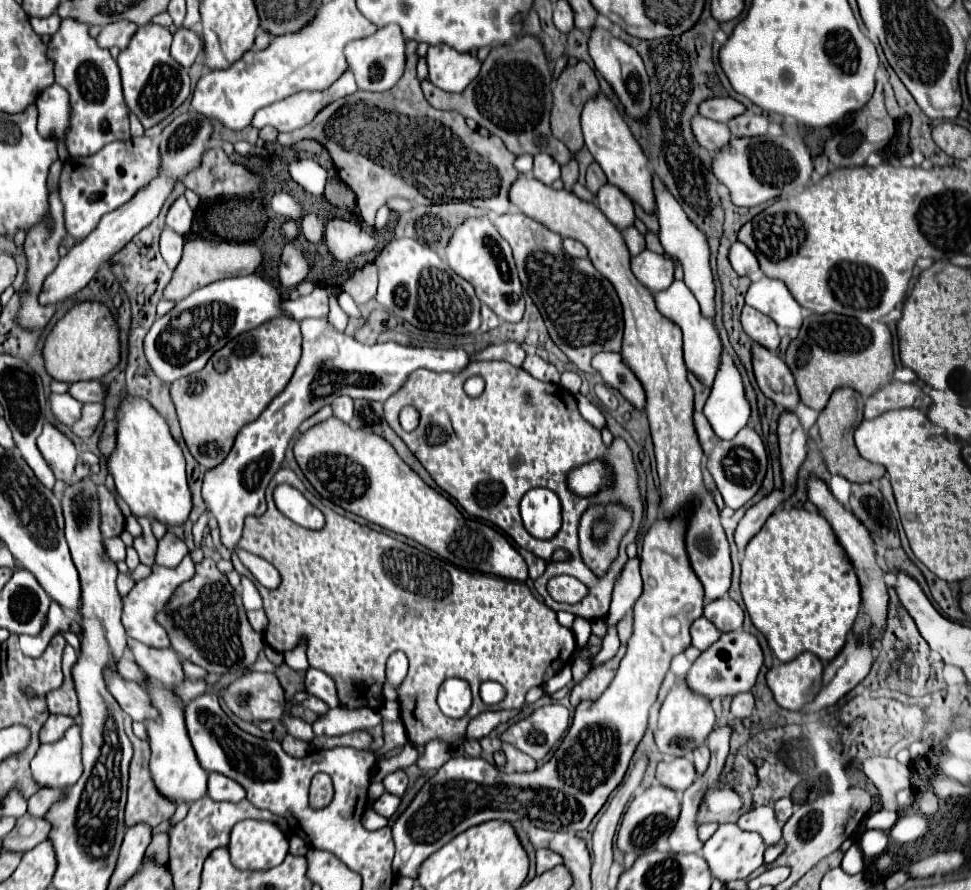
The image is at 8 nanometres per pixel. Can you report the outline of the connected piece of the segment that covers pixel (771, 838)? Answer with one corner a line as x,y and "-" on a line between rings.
759,806
759,808
753,808
753,810
745,812
737,820
737,826
741,830
759,832
767,846
781,840
781,826
777,824
777,818
775,818
775,812
773,812
771,806

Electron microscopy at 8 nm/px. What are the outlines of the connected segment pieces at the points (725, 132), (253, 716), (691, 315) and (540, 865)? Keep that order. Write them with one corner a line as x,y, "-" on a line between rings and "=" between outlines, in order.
703,116
693,118
693,134
697,136
697,142
703,148
707,148
711,154
719,152
731,142
731,132
727,124
721,124
721,122
703,118
=
245,672
235,678
225,690
217,690
231,714
247,720
279,720
283,716
285,696
279,680
273,674
=
675,280
669,288
655,294
655,304
665,318
669,318
673,324
677,324
681,328
681,332
683,332
683,354
685,354
687,368
703,384
711,386
715,380
715,374
717,374
719,358
721,358
721,340
719,340
719,334
713,326
713,322
709,322
701,316
701,310
699,310
699,304
697,304
697,298
693,296
693,292
685,286
683,280
=
537,850
535,856
537,856
537,874
543,874
549,868
553,868
553,866
563,862
563,858
559,854
551,852
551,850

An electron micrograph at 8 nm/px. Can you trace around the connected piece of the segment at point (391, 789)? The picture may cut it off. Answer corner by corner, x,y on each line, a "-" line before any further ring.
393,772
393,774
385,776
383,786
385,786
385,792
395,794
395,796
403,796
403,792
407,788
407,774
405,772

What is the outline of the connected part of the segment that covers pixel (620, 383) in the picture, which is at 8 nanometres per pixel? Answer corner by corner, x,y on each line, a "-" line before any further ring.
599,352
593,356
591,366
601,374
605,384
619,390
637,410
645,410
645,390
635,372
623,362
619,352

